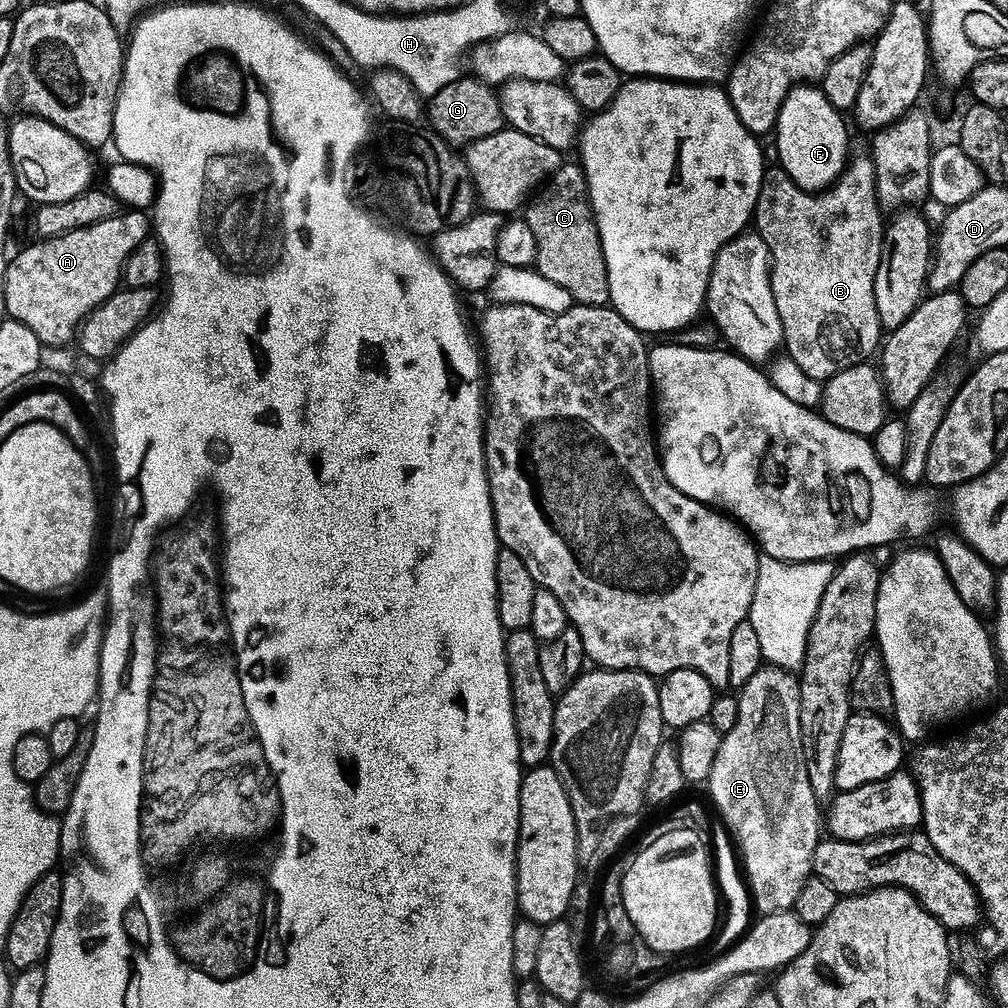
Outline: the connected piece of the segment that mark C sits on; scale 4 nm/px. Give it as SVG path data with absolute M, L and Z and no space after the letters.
M573 168L573 172L561 170L552 176L545 183L548 185L544 184L535 193L536 201L532 200L527 205L526 219L538 242L535 267L542 278L562 286L563 290L571 294L577 305L607 308L612 303L610 278L596 215L592 209L592 199L588 193L588 179L584 177L583 168Z

